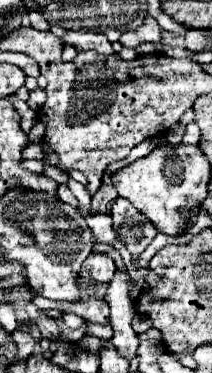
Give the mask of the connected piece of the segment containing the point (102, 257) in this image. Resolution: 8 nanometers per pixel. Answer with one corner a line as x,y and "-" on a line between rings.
90,253
80,269
80,277
84,277
84,279
90,277
94,281
104,283
104,281
112,279
114,271
116,271
116,267
108,253

